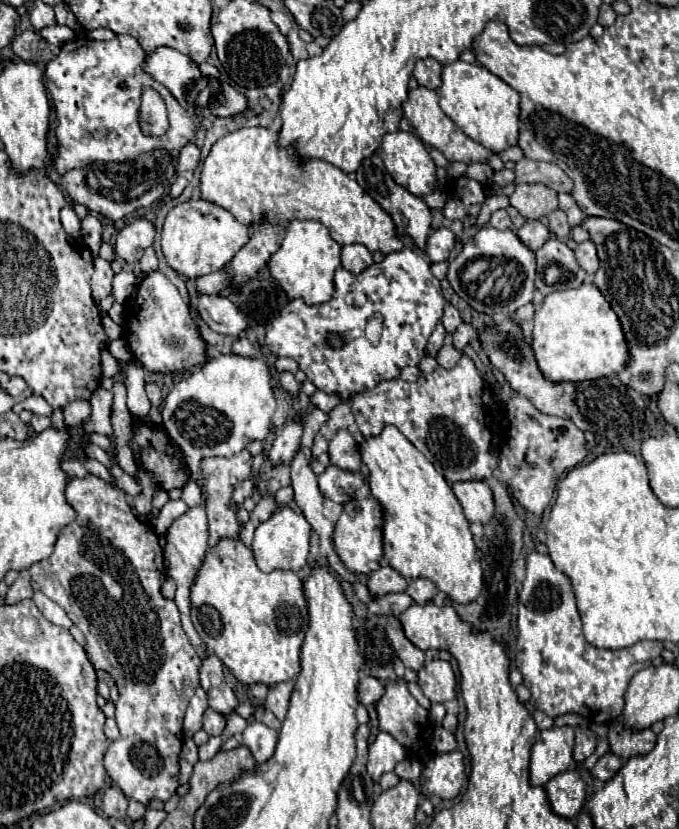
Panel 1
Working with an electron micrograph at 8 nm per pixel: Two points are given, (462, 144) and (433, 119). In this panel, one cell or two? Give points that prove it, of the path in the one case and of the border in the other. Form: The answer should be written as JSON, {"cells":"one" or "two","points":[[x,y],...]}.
{"cells":"one","points":[[445,149]]}

